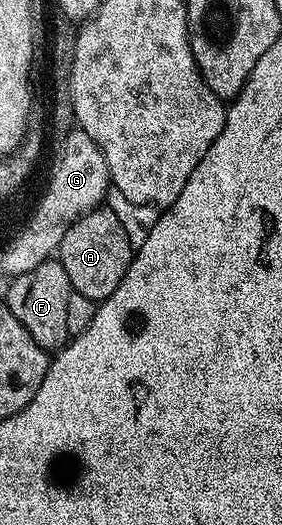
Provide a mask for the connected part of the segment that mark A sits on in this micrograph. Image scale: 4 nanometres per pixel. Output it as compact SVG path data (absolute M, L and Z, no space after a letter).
M108 207L89 210L76 219L69 231L65 232L57 250L57 259L65 267L65 275L69 275L72 290L96 303L117 291L121 279L125 279L125 271L129 271L132 256L130 237L125 233L117 215Z

